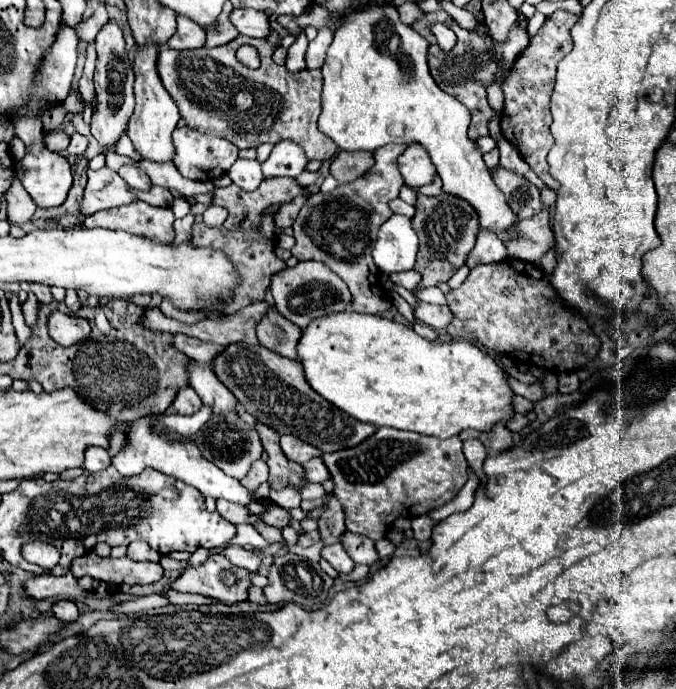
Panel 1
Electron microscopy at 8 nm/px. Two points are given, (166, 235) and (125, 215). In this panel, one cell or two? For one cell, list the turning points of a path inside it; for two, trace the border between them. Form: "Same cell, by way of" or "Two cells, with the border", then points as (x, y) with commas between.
Same cell, by way of (131, 223)

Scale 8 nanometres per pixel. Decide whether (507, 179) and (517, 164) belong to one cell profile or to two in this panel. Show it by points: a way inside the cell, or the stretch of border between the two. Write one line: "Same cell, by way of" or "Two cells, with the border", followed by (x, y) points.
Two cells, with the border (500, 165), (503, 168), (513, 170), (518, 175), (525, 176), (527, 180), (530, 180), (530, 183), (535, 184), (538, 188)

